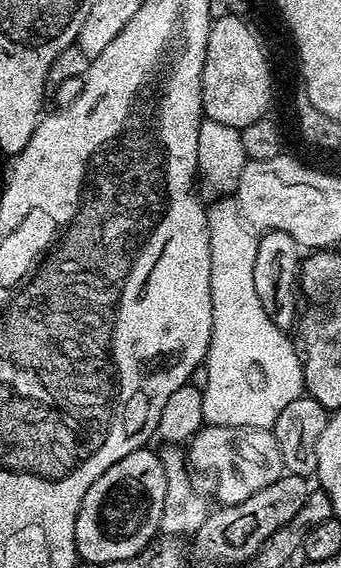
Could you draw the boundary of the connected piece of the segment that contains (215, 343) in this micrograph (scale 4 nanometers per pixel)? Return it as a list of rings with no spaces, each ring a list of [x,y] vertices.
[[[226,198],[214,201],[207,208],[209,226],[209,250],[211,251],[211,297],[213,298],[213,330],[207,347],[205,365],[209,382],[203,390],[203,423],[213,426],[241,426],[242,428],[274,429],[277,417],[289,402],[304,395],[303,360],[295,353],[284,329],[278,328],[265,314],[261,298],[257,298],[257,286],[253,286],[253,262],[257,262],[259,236],[247,223],[238,199]]]

